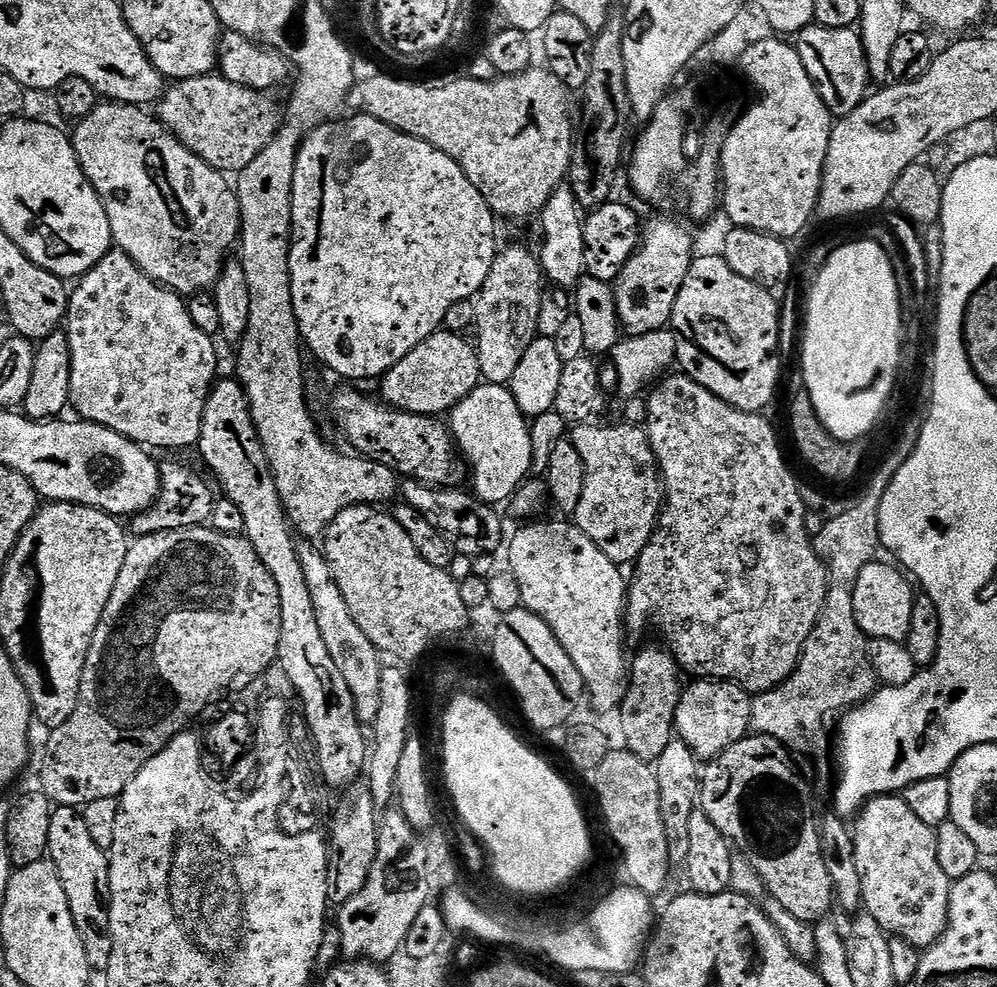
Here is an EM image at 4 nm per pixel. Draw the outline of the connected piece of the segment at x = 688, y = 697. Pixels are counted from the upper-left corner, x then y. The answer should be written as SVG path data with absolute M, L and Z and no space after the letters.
M696 678L692 685L685 687L680 694L680 701L676 707L676 719L674 723L675 735L684 745L690 749L697 761L707 762L716 756L721 756L724 751L743 740L749 735L752 726L752 696L745 692L739 684L727 680L713 680L711 678Z

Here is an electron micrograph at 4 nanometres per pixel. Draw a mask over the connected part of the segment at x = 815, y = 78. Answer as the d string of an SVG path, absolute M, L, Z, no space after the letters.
M809 26L795 33L794 47L802 58L802 66L806 66L806 74L814 82L829 112L836 118L849 116L866 98L868 84L870 85L868 63L864 58L859 31L856 28L830 30Z

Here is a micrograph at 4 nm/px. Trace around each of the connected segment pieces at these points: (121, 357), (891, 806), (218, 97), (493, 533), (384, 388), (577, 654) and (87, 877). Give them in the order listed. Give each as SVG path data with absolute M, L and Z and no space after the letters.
M113 250L107 252L84 276L79 277L78 283L71 289L70 299L68 301L67 323L73 324L76 328L69 327L68 349L72 359L72 369L70 370L70 394L72 395L70 404L74 409L75 415L82 420L88 420L92 424L101 424L103 428L114 430L126 438L133 440L149 450L156 448L188 448L199 445L200 431L202 430L202 418L206 410L206 402L211 394L214 385L217 383L216 376L216 340L208 336L202 330L194 326L194 318L190 318L188 305L172 289L164 287L162 284L151 280L141 268L128 257L125 252Z
M903 795L875 796L860 809L855 817L856 828L851 829L858 878L862 882L862 908L867 915L882 926L889 937L906 941L919 950L927 950L943 936L948 929L948 907L953 881L946 878L942 866L938 866L938 842L936 829L926 826L906 806Z
M209 74L206 76L195 76L189 80L175 81L165 91L158 101L158 119L160 123L172 131L172 135L179 138L190 151L202 158L211 168L216 168L225 174L238 174L262 150L266 150L269 142L276 137L276 133L282 127L282 108L272 101L271 95L255 92L252 88L238 86L230 82L225 76Z
M405 479L399 485L398 492L403 503L409 504L426 520L430 522L438 534L442 536L452 548L456 556L488 556L491 552L501 551L505 543L504 524L495 507L485 504L483 500L477 500L471 491L460 492L459 487L433 488L421 484L418 480Z
M441 330L426 338L426 342L414 346L414 350L410 350L410 354L402 358L402 362L384 373L379 381L379 395L390 408L415 416L440 418L443 417L443 412L444 415L451 413L456 404L465 400L481 380L475 347L469 341L467 344L462 337Z
M538 522L525 523L525 528L506 544L508 564L520 587L519 603L548 623L574 666L578 666L593 706L600 712L615 713L624 700L626 687L626 576L624 580L618 565L606 558L575 523L534 523Z
M57 807L50 818L49 844L47 859L56 864L58 878L62 878L62 890L66 890L66 902L70 902L70 914L74 914L74 926L78 926L78 934L86 946L86 958L93 969L107 969L112 953L112 935L110 934L110 914L108 906L110 897L108 894L108 857L109 853L90 838L90 830L86 830L86 822L83 815L77 809Z

